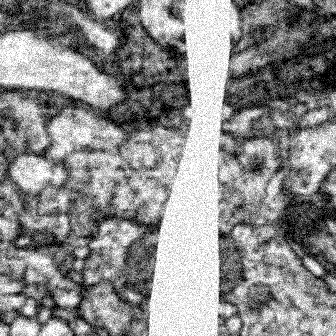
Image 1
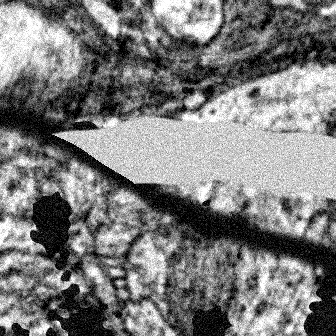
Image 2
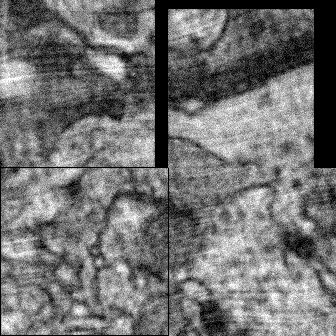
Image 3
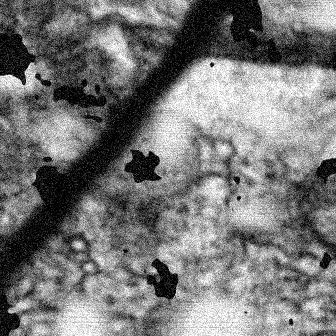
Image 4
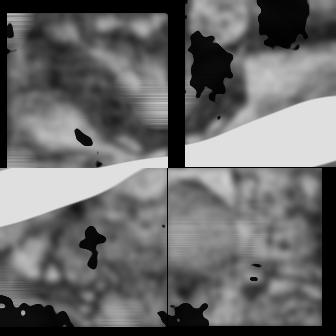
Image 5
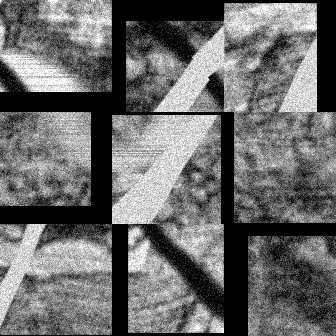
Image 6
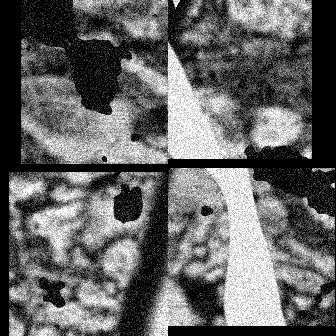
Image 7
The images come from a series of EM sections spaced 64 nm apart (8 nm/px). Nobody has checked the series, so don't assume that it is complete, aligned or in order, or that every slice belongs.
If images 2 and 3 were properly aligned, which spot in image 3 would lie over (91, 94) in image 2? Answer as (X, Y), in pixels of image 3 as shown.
(100, 106)

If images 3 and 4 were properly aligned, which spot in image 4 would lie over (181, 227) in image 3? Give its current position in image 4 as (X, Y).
(141, 223)

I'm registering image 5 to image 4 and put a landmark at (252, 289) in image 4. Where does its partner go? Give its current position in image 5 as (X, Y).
(274, 319)

